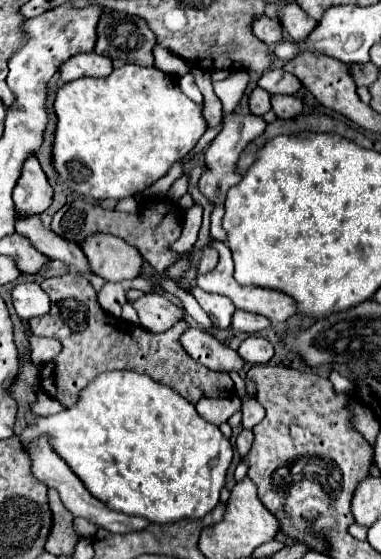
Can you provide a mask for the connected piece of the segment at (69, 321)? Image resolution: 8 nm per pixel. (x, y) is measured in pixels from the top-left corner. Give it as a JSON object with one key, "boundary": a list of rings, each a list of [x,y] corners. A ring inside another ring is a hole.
{"boundary":[[[63,273],[41,283],[45,293],[51,297],[51,311],[43,315],[43,319],[31,319],[31,331],[39,337],[53,337],[61,343],[61,353],[49,361],[49,373],[41,375],[41,379],[49,381],[51,389],[43,389],[49,397],[57,399],[63,407],[71,407],[77,401],[79,391],[103,371],[115,369],[135,369],[139,373],[149,373],[157,377],[159,383],[175,389],[189,403],[197,403],[203,397],[233,397],[235,385],[227,373],[215,373],[199,363],[193,363],[177,339],[183,331],[189,329],[185,321],[175,323],[165,333],[149,333],[145,331],[143,339],[133,337],[133,329],[127,323],[121,323],[115,317],[109,317],[97,301],[97,291],[93,285],[77,275]]]}

